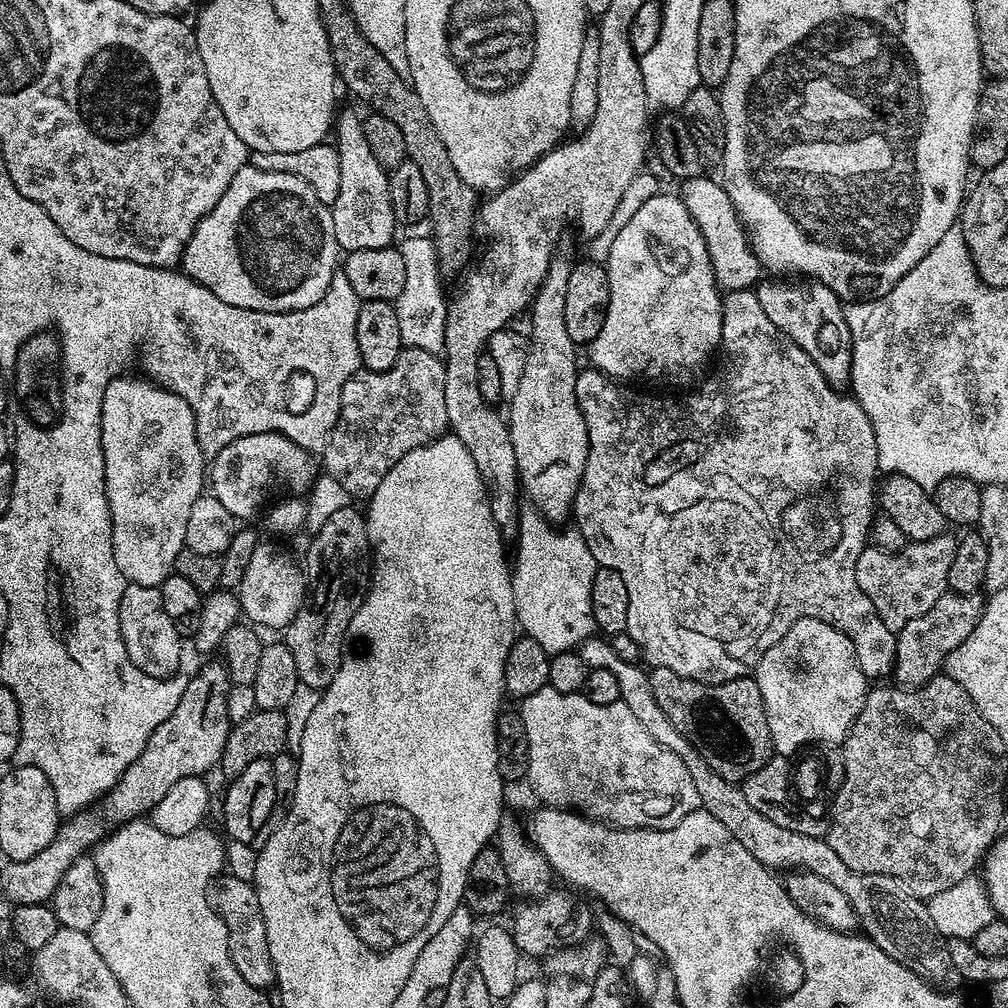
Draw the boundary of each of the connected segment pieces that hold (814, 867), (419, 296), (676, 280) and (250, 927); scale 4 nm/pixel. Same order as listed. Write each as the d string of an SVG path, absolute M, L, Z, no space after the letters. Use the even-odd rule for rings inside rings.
M593 638L585 640L578 649L582 662L586 662L588 668L605 668L614 674L618 681L618 690L623 704L630 706L630 714L638 718L639 724L646 729L646 734L658 742L658 746L666 746L670 754L678 754L682 758L682 766L690 770L690 778L694 778L694 787L698 789L700 808L705 812L714 814L758 862L762 862L773 870L799 870L818 874L818 878L826 878L846 894L850 906L854 906L854 914L862 929L863 935L873 940L890 958L902 962L906 970L914 970L918 978L922 978L933 986L948 986L954 971L951 964L950 954L947 953L946 940L941 936L934 926L934 921L928 913L928 906L925 901L914 898L909 894L908 889L900 881L883 876L882 874L862 874L850 870L838 854L829 846L827 839L811 836L810 834L798 834L794 830L786 830L786 826L777 826L770 822L766 814L758 814L750 802L746 802L743 787L739 783L722 778L709 766L706 758L698 754L698 750L688 741L687 738L666 718L666 710L658 706L658 698L654 698L654 690L650 690L650 678L640 664L631 664L618 658L614 646L604 638Z
M431 236L426 238L403 238L398 247L406 262L406 286L394 302L398 314L398 327L405 348L417 348L437 354L444 351L444 316L448 312L446 296L440 293L440 284L436 281L438 265L436 246Z
M641 206L635 211L634 216L627 222L614 238L610 248L609 258L606 263L608 269L608 285L610 286L610 302L606 310L606 318L602 322L602 330L598 330L598 338L587 345L586 352L590 359L591 367L596 371L612 377L617 382L636 382L632 380L684 380L687 376L696 376L708 364L708 359L713 359L714 353L720 347L722 334L722 290L716 285L712 264L644 264L644 208Z
M240 876L219 877L220 885L211 893L212 907L222 918L228 931L230 958L234 962L234 970L250 982L250 986L261 990L271 989L276 983L276 967L270 958L270 946L266 942L266 921L262 918L262 906L258 906L256 888L247 879Z

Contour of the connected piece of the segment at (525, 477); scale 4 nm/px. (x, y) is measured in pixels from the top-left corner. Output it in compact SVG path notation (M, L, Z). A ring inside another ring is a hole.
M554 258L548 264L548 273L536 299L530 305L532 312L532 336L528 346L526 366L522 370L522 378L510 397L512 404L506 411L506 423L510 442L514 446L514 458L520 475L520 487L523 495L530 499L531 507L544 515L549 522L564 522L569 519L573 511L578 486L582 482L582 474L586 470L586 458L588 457L588 431L586 430L586 418L582 418L582 410L578 406L576 397L576 365L577 345L572 343L570 334L566 334L566 282L570 279L570 270L573 261Z

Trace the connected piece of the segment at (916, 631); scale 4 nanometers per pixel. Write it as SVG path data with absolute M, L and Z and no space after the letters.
M945 592L922 618L914 618L914 622L906 622L906 626L898 633L896 638L896 667L894 680L902 688L921 688L936 676L941 675L943 666L948 661L948 656L978 626L980 616L984 612L985 601L976 594L958 594Z

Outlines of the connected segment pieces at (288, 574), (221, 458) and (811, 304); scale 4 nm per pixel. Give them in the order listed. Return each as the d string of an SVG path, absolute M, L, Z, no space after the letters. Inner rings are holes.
M262 542L256 546L236 592L240 599L241 613L249 623L261 629L282 630L297 616L307 597L308 586L303 569L293 564L288 553L272 544Z
M280 432L250 434L230 442L230 446L211 457L210 492L237 521L248 522L260 507L271 505L285 494L307 493L318 475L317 461L315 464L312 460L313 453L290 442Z
M792 278L768 279L772 280L761 279L754 288L758 306L766 310L766 318L770 318L774 326L781 328L795 344L802 346L802 350L806 350L806 354L810 354L810 362L814 362L814 366L822 370L826 382L830 382L834 388L847 389L852 379L852 339L850 338L850 326L844 317L845 305L840 297L836 296L834 290L830 290L825 284L797 282Z

